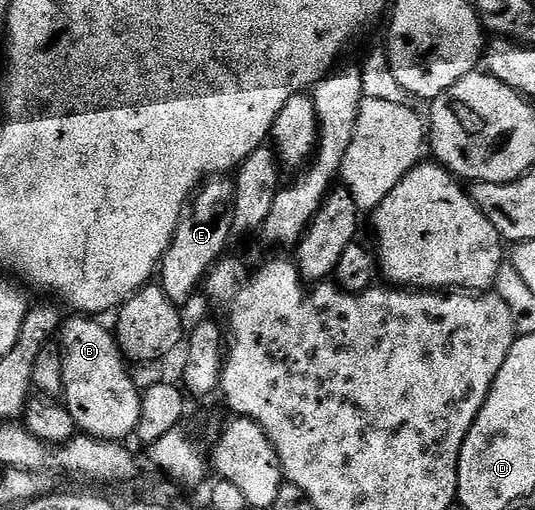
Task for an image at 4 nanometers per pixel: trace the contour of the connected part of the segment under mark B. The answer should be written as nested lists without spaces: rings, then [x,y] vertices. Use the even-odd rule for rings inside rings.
[[[87,314],[72,315],[72,320],[64,319],[61,324],[63,355],[63,393],[62,403],[69,410],[76,429],[80,433],[95,436],[99,440],[127,442],[135,435],[137,422],[141,418],[141,389],[135,385],[131,377],[125,357],[119,351],[119,343],[110,327],[98,324],[98,319]]]

